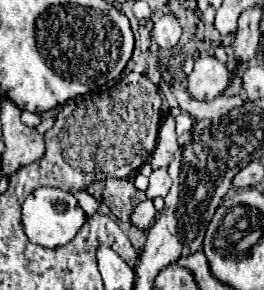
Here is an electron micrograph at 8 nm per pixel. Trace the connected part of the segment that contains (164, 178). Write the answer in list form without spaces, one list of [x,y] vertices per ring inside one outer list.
[[[158,168],[158,170],[154,170],[150,174],[150,186],[146,190],[146,196],[148,198],[156,198],[156,196],[164,198],[168,194],[170,186],[172,186],[172,180],[168,176],[168,170],[166,168]]]

